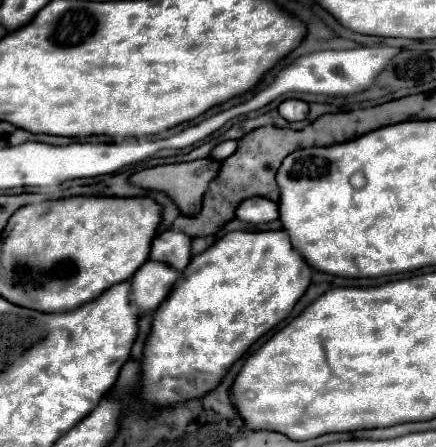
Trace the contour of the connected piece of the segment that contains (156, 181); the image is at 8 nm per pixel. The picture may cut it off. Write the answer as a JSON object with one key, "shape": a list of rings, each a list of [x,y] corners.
{"shape":[[[198,159],[198,161],[190,161],[190,163],[174,163],[174,165],[160,165],[160,167],[152,167],[152,169],[144,169],[138,171],[130,177],[130,183],[142,189],[150,189],[150,191],[162,191],[166,193],[174,205],[180,209],[182,215],[198,215],[200,213],[200,205],[202,205],[202,195],[208,189],[208,183],[216,177],[220,169],[220,161],[214,159]]]}

